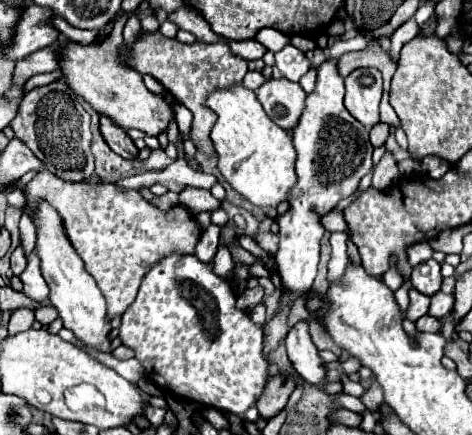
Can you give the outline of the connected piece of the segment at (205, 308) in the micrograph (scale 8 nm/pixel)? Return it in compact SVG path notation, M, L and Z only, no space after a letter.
M172 252L144 276L136 300L122 314L120 340L136 352L136 358L146 370L146 378L160 388L242 416L262 396L268 364L262 356L262 326L252 322L250 312L236 308L238 294L232 284L232 280L220 278L214 272L214 262L200 262L196 254Z

